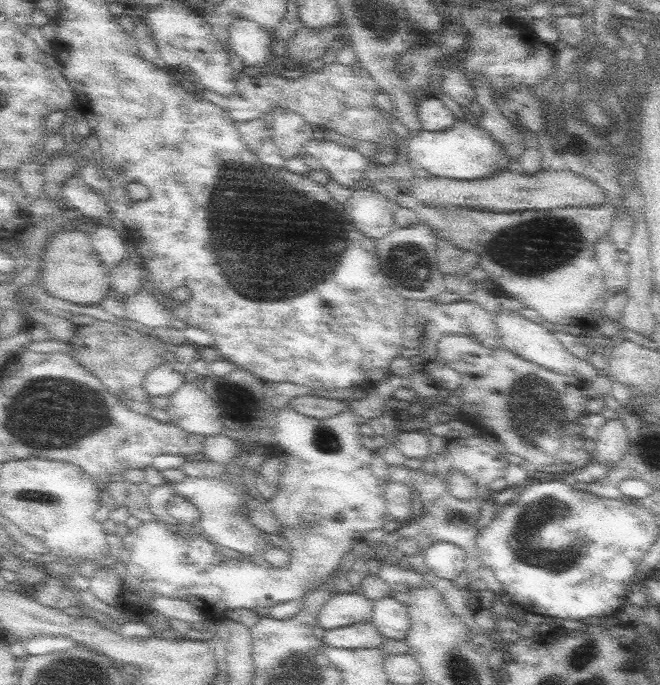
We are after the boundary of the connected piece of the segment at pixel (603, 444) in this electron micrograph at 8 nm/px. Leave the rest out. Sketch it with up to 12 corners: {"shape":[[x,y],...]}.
{"shape":[[620,418],[608,419],[595,442],[594,462],[614,467],[628,452]]}

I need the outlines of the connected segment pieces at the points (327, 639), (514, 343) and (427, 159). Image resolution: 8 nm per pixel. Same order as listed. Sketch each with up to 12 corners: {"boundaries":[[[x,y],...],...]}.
{"boundaries":[[[371,621],[325,630],[334,648],[382,648],[386,639]],[[500,307],[501,346],[582,381],[597,379],[590,358],[568,351],[545,326]],[[457,119],[408,143],[412,166],[434,177],[478,180],[511,156],[481,124]]]}

